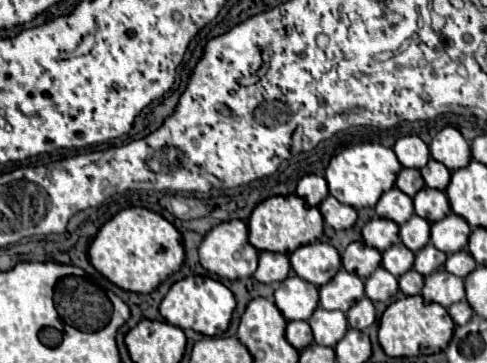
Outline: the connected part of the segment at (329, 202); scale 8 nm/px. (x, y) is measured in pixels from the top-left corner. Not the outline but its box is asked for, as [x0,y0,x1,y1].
[318,196,358,230]

